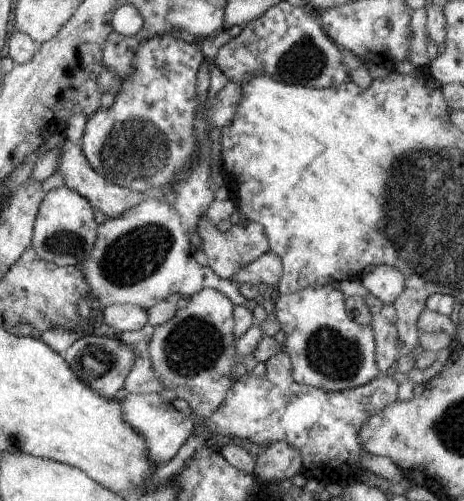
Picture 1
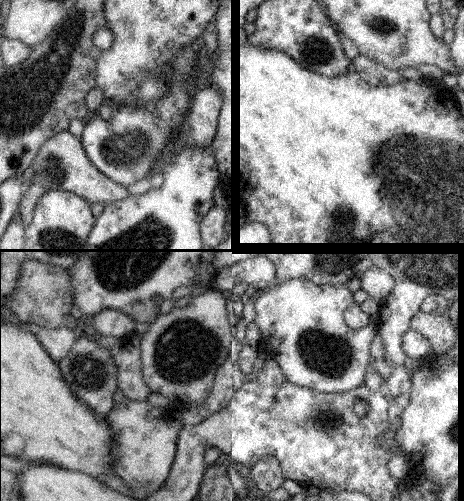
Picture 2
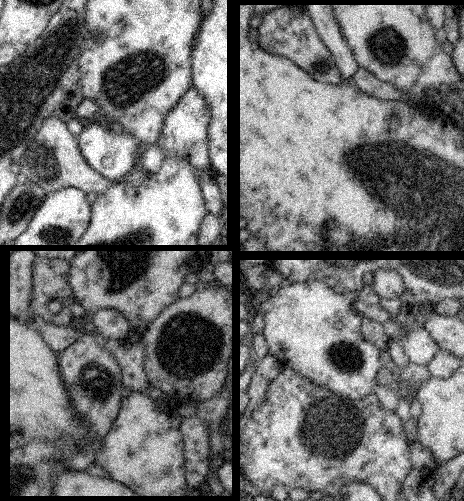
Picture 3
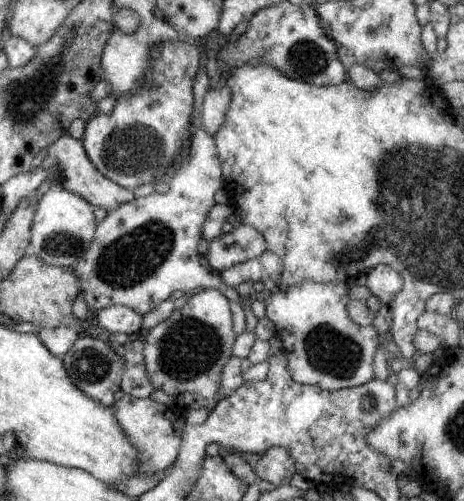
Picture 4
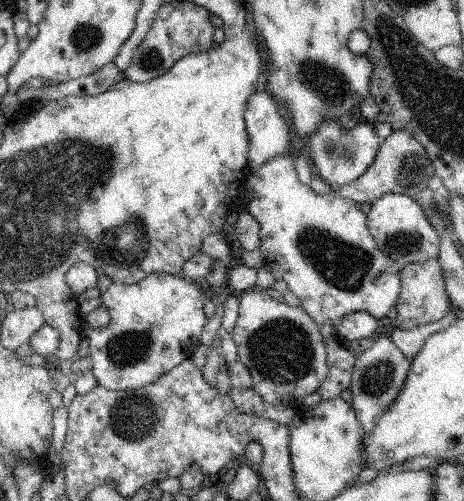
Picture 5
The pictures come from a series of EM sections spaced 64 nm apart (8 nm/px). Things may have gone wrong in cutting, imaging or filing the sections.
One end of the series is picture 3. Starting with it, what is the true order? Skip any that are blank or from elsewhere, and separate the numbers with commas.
3, 5, 2, 4, 1

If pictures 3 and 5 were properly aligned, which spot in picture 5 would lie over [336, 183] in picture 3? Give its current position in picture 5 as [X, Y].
[135, 179]

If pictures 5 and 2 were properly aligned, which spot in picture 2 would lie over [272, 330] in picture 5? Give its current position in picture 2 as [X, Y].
[191, 331]

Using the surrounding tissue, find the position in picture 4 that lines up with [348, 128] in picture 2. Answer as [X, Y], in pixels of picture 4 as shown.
[341, 136]

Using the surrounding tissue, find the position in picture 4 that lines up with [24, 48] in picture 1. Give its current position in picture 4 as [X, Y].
[24, 48]

